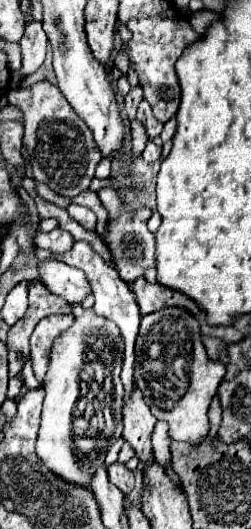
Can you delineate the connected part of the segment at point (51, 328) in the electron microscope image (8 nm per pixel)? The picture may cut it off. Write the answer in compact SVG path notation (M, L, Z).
M48 315L44 319L40 319L40 323L36 325L32 337L30 337L30 357L32 357L32 365L34 365L34 375L40 383L44 383L44 375L48 371L48 363L50 363L50 351L54 341L68 331L68 327L72 327L74 323L74 315Z

